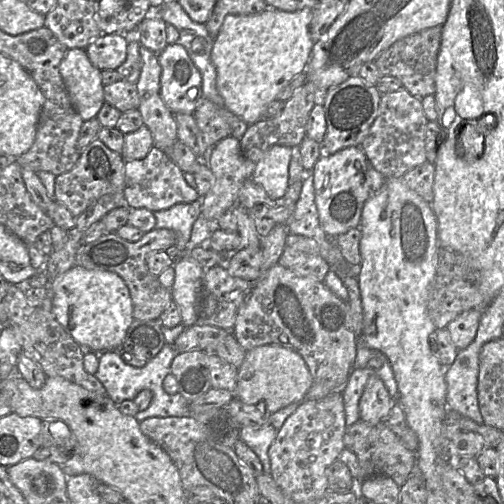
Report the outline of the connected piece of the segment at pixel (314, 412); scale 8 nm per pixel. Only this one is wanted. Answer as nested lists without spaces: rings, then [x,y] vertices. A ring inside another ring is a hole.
[[[340,392],[327,396],[303,400],[295,412],[289,416],[278,430],[268,455],[270,458],[271,476],[286,496],[298,503],[311,503],[322,498],[328,490],[327,468],[337,459],[345,448],[343,437],[346,431],[345,410]]]

